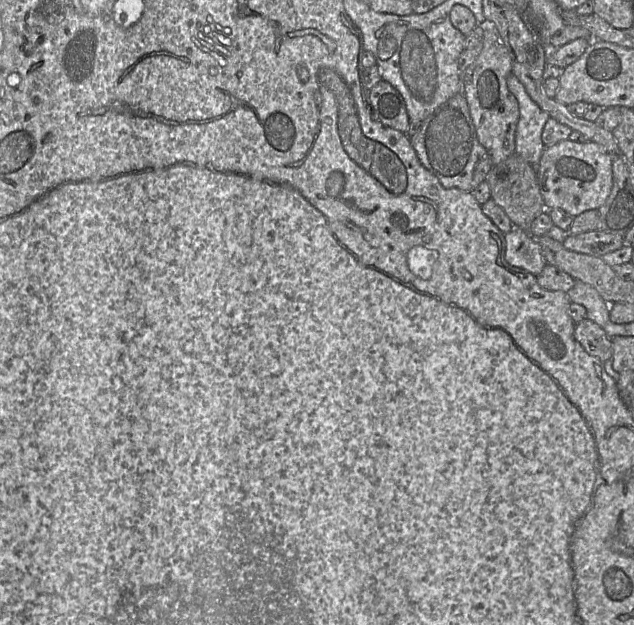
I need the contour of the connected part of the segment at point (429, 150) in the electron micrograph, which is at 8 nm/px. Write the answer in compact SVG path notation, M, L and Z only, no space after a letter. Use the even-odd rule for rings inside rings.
M463 93L450 98L423 120L410 142L421 164L437 177L444 188L472 192L486 180L493 166L488 152L477 140Z

